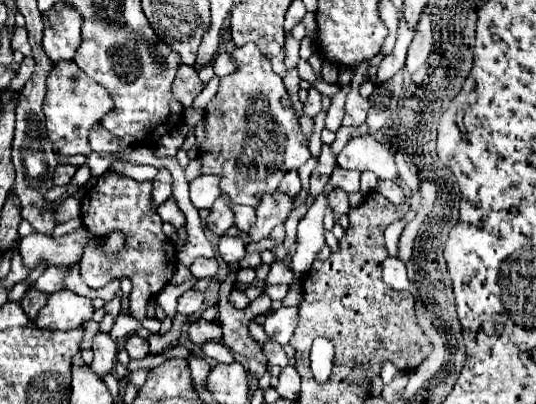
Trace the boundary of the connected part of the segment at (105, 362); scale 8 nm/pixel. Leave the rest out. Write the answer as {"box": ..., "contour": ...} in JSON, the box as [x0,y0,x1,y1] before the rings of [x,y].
{"box":[91,333,117,377],"contour":[[[97,333],[93,337],[93,353],[95,353],[95,359],[91,363],[93,371],[103,377],[105,373],[113,371],[115,363],[117,363],[117,345],[115,341],[107,335],[107,333]]]}

